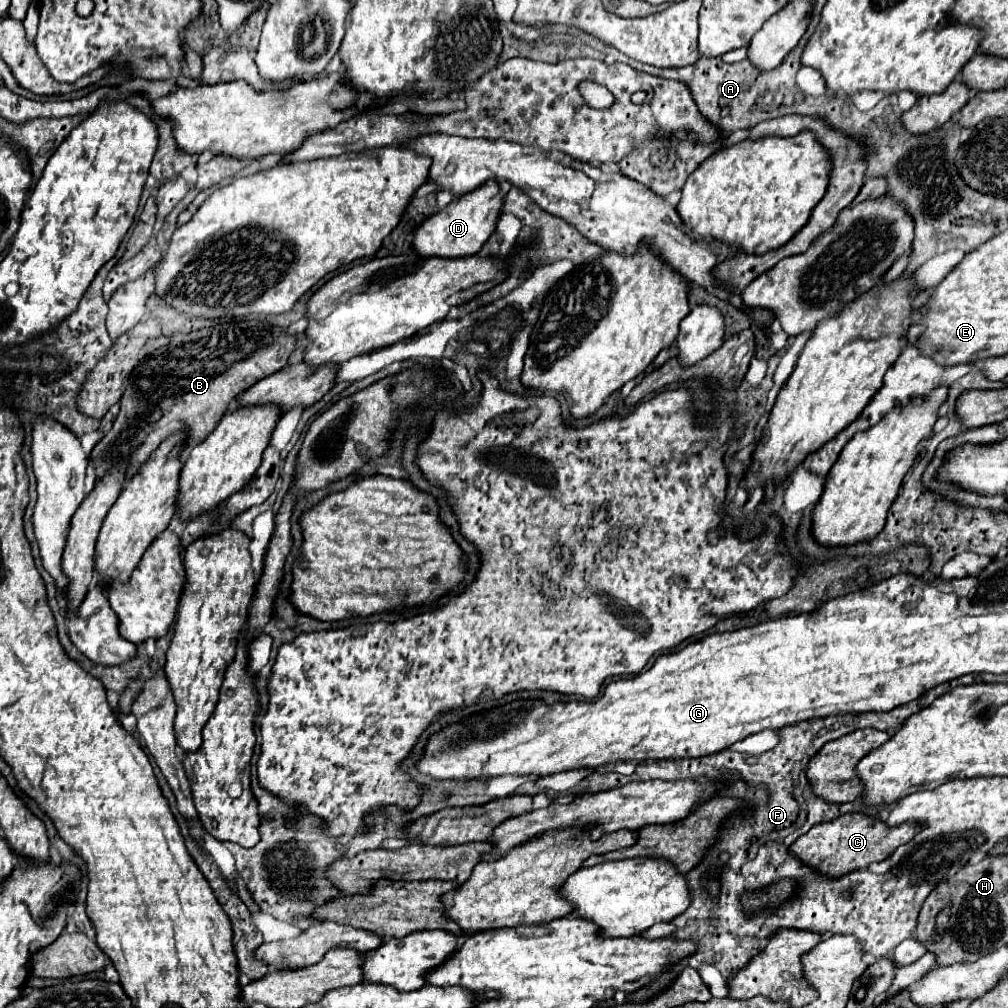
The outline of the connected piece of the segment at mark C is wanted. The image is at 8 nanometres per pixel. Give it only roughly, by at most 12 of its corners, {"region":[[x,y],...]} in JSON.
{"region":[[847,813],[811,827],[791,855],[827,877],[883,861],[919,827]]}

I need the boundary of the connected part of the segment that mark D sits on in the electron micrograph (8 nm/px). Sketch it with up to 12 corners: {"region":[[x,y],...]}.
{"region":[[483,185],[427,217],[411,249],[421,257],[479,253],[503,197]]}

